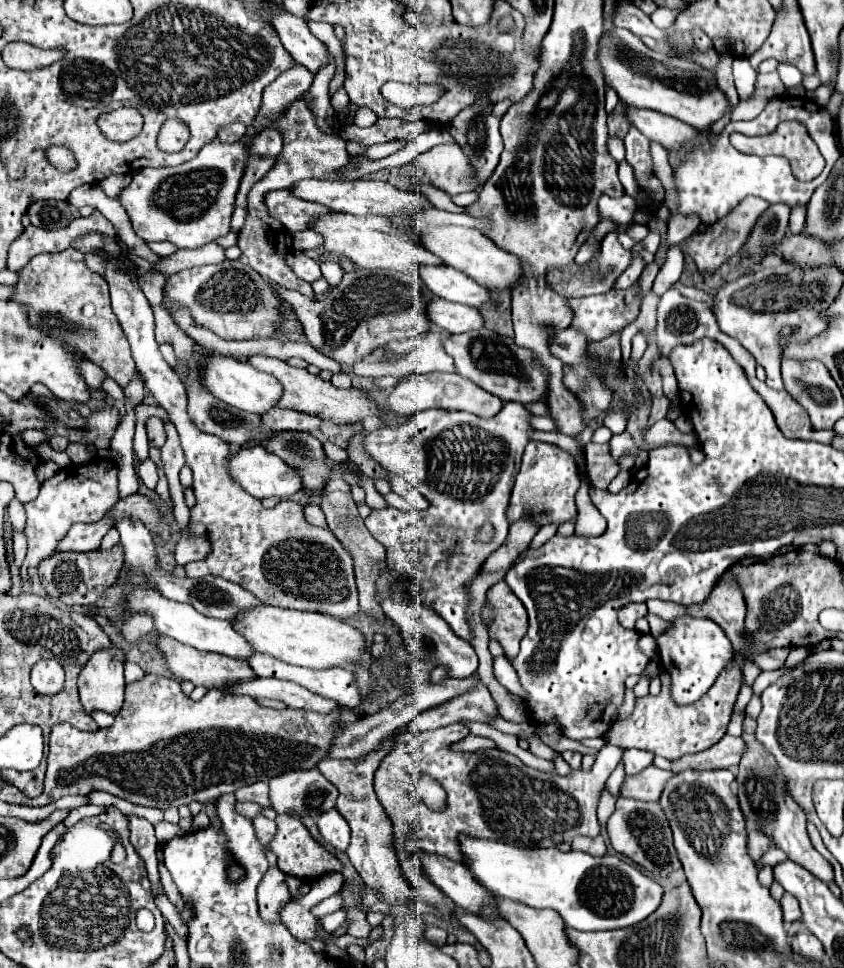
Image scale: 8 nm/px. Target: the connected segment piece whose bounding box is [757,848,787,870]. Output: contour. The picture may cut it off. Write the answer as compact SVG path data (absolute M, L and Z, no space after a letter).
M771 848L759 862L757 862L757 870L761 870L761 866L773 866L773 864L777 864L777 862L781 862L781 860L787 860L787 856L781 852L781 850L777 850L777 848Z

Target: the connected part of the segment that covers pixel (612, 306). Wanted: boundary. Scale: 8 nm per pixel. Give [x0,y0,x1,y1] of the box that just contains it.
[571,286,639,342]

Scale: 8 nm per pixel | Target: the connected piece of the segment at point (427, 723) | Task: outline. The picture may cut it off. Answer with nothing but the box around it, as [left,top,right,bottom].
[405,684,499,732]

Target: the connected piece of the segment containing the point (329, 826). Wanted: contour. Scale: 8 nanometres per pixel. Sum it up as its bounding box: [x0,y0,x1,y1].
[317,810,349,852]

